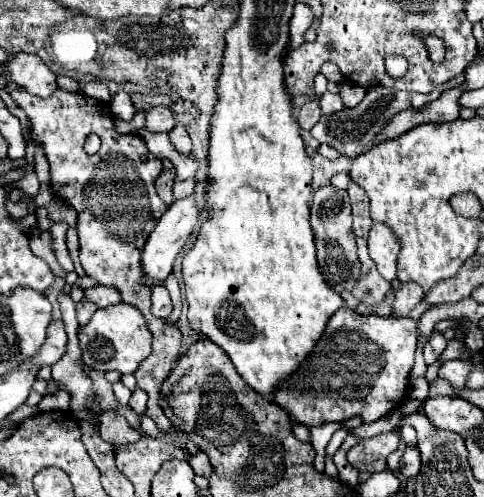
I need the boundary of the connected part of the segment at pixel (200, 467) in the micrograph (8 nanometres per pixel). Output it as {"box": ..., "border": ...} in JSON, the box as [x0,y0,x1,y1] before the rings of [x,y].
{"box":[188,453,212,477],"border":[[[198,453],[198,455],[194,455],[194,457],[190,457],[188,459],[188,463],[192,465],[192,469],[194,469],[194,473],[196,475],[202,475],[202,477],[210,477],[212,475],[212,467],[210,467],[210,461],[208,461],[208,457],[206,457],[206,453]]]}

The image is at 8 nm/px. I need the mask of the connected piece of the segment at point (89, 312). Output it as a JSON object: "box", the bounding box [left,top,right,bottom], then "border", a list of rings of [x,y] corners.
{"box":[76,299,98,325],"border":[[[84,299],[82,303],[78,303],[78,305],[76,305],[76,313],[78,313],[78,323],[80,323],[80,325],[86,325],[86,323],[90,321],[90,317],[92,317],[92,315],[96,313],[96,309],[98,309],[98,307],[96,307],[94,303],[88,303],[86,299]]]}

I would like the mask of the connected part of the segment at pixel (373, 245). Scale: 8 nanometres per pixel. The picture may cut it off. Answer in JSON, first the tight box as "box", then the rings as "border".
{"box":[368,221,400,281],"border":[[[376,221],[370,229],[368,237],[368,251],[370,259],[376,263],[380,275],[386,281],[396,279],[396,265],[398,265],[398,253],[400,253],[400,241],[396,239],[394,231],[386,225]]]}

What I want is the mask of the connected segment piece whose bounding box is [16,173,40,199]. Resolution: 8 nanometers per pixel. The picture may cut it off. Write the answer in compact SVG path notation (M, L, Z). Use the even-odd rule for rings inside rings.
M32 173L32 175L26 175L26 177L20 179L16 185L18 185L26 195L30 195L32 199L36 199L36 195L38 195L38 191L40 191L40 183L38 183L38 179L36 179L34 173Z

